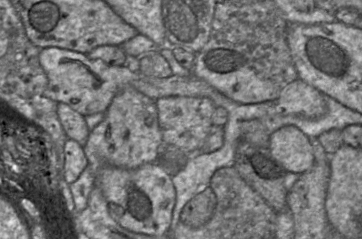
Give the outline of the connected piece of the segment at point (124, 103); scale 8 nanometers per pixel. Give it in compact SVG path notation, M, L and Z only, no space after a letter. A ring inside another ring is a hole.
M131 86L122 88L115 95L105 111L103 121L90 131L83 146L94 177L103 166L135 169L144 164L157 162L162 147L156 101Z

